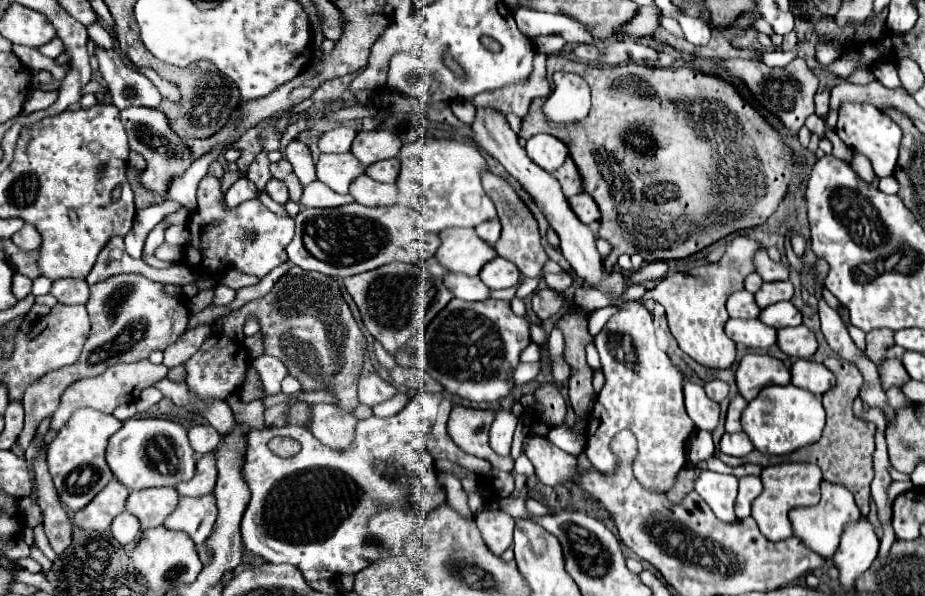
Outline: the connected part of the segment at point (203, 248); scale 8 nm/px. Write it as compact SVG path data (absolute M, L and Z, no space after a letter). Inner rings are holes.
M205 176L197 190L199 208L191 216L191 242L187 244L187 264L193 270L201 272L217 272L227 266L233 266L245 274L255 274L263 278L273 268L287 262L287 244L293 238L295 222L291 216L279 218L277 214L269 212L257 198L251 198L237 208L227 208L221 194L219 178ZM255 232L255 238L247 238L247 234Z

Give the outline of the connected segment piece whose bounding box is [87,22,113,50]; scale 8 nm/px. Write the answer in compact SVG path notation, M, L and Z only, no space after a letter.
M95 22L93 26L89 26L87 32L89 32L89 38L91 38L95 44L99 44L103 50L113 50L113 40L111 40L111 36L101 28L99 22Z

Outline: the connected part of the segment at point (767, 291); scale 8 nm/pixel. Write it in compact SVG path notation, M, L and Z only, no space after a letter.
M763 282L761 290L755 294L755 300L759 308L767 308L781 300L791 300L793 296L793 284L787 282Z

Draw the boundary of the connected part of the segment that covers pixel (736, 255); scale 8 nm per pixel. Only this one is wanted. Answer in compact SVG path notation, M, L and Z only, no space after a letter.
M737 236L729 246L723 258L715 264L707 264L701 268L695 268L689 274L673 274L663 278L653 290L647 291L639 300L644 303L646 299L653 299L665 306L667 320L669 320L669 330L673 338L677 340L679 348L689 354L695 362L707 368L729 368L735 362L735 342L725 336L723 326L729 320L729 314L725 310L727 296L743 290L745 278L755 272L753 256L757 250L761 250L761 242L747 238L747 236Z

